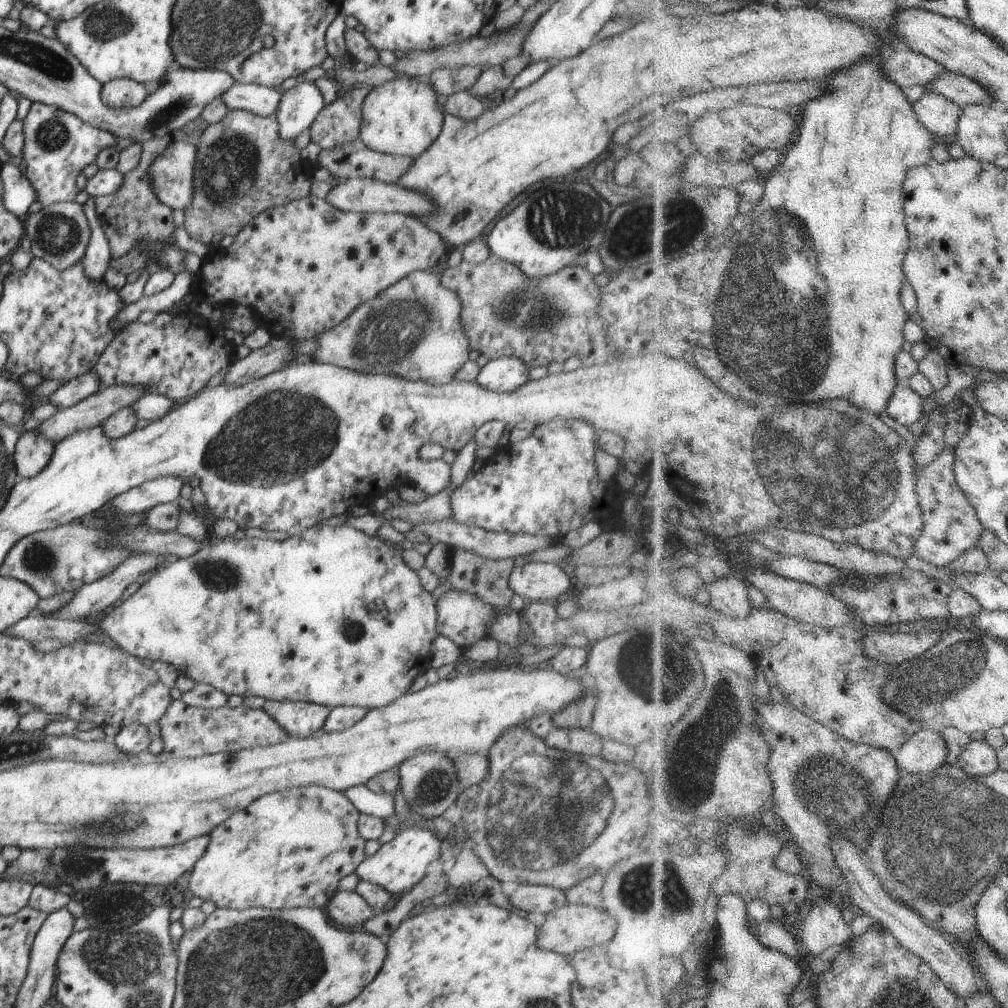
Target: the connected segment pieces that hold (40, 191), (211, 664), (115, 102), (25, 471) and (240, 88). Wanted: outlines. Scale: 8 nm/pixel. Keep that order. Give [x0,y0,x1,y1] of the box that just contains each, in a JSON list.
[[22,103,117,205],[2,524,438,710],[101,77,150,108],[13,428,54,478],[220,82,281,117]]

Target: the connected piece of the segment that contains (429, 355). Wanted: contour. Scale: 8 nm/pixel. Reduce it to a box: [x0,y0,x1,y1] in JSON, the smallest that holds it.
[314,270,471,385]

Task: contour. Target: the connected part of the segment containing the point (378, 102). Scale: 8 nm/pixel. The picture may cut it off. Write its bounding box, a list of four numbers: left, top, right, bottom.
[361,77,444,159]

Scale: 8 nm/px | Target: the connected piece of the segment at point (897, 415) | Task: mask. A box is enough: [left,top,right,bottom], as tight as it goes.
[886,384,926,427]

